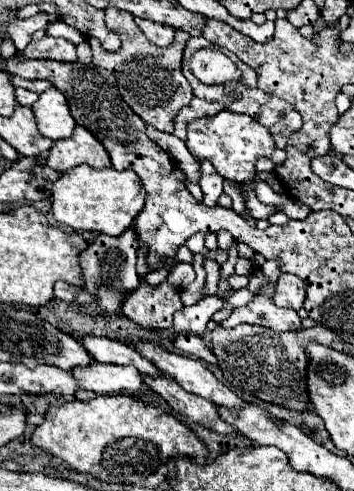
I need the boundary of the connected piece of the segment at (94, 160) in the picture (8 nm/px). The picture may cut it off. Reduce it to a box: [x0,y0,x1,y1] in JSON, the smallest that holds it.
[48,125,112,173]

